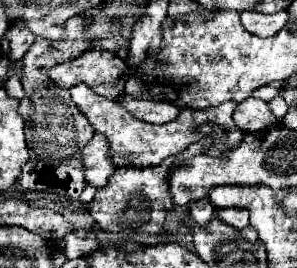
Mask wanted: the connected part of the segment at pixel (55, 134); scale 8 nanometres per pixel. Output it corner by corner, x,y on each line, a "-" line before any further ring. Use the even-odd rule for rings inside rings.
74,16
66,22
66,36
68,36
66,42
50,42
50,40
36,38
34,48
30,48
26,52
26,58
22,60
22,86
26,92
26,98
20,102
20,114
26,122
26,142
28,142
28,148
36,148
36,150
30,150
32,158
60,158
62,160
58,168
66,166
66,178
62,180
66,180
68,200
78,200
86,186
82,178
82,168
76,162
76,158
80,158
82,146
86,146
86,142
94,136
94,130
90,130
90,122
86,122
86,118
78,114
78,108
74,106
74,102
70,102
70,92
58,90
58,86
50,82
48,72
54,66
86,52
88,48
86,44
90,44
90,40
84,36
84,26
86,26
84,22
92,22
92,18

